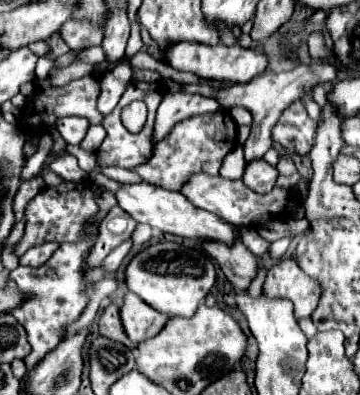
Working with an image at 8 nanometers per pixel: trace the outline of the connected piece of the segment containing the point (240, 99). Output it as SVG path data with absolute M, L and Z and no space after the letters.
M312 61L310 65L298 65L294 67L292 71L286 71L286 73L264 73L248 83L242 83L242 85L232 85L228 89L222 89L218 93L214 93L212 88L206 84L188 84L180 85L174 80L167 78L166 86L170 92L186 92L186 93L198 93L205 97L218 97L218 101L222 101L222 105L240 105L240 107L248 107L254 115L254 123L252 123L252 131L250 131L250 137L246 139L244 143L244 157L246 161L252 161L252 159L260 159L270 147L272 147L272 137L270 137L270 131L274 127L274 123L278 121L280 113L284 109L288 109L294 101L300 101L306 93L312 93L316 85L324 85L324 83L332 83L338 79L338 71L340 67L338 65L330 65L330 63L322 63L322 61Z

